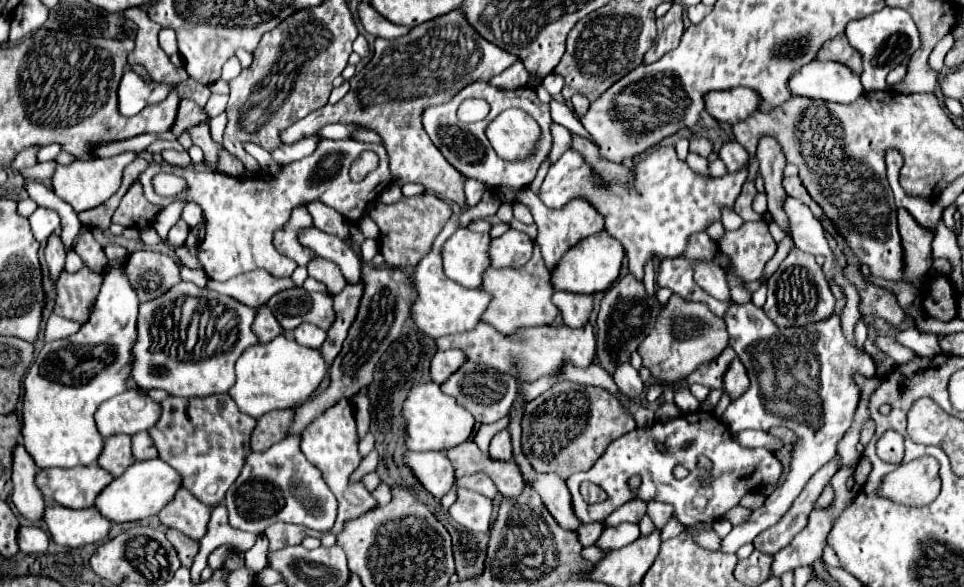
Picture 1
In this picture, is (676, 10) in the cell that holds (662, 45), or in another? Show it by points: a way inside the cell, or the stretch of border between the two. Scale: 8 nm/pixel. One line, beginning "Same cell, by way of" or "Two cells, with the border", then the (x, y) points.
Same cell, by way of (674, 26)

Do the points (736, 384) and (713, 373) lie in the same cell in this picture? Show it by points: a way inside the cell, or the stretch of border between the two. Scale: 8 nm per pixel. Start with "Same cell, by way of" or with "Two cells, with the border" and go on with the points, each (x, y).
Two cells, with the border (723, 388), (725, 373), (727, 372), (729, 365), (733, 362), (733, 359), (738, 358)

